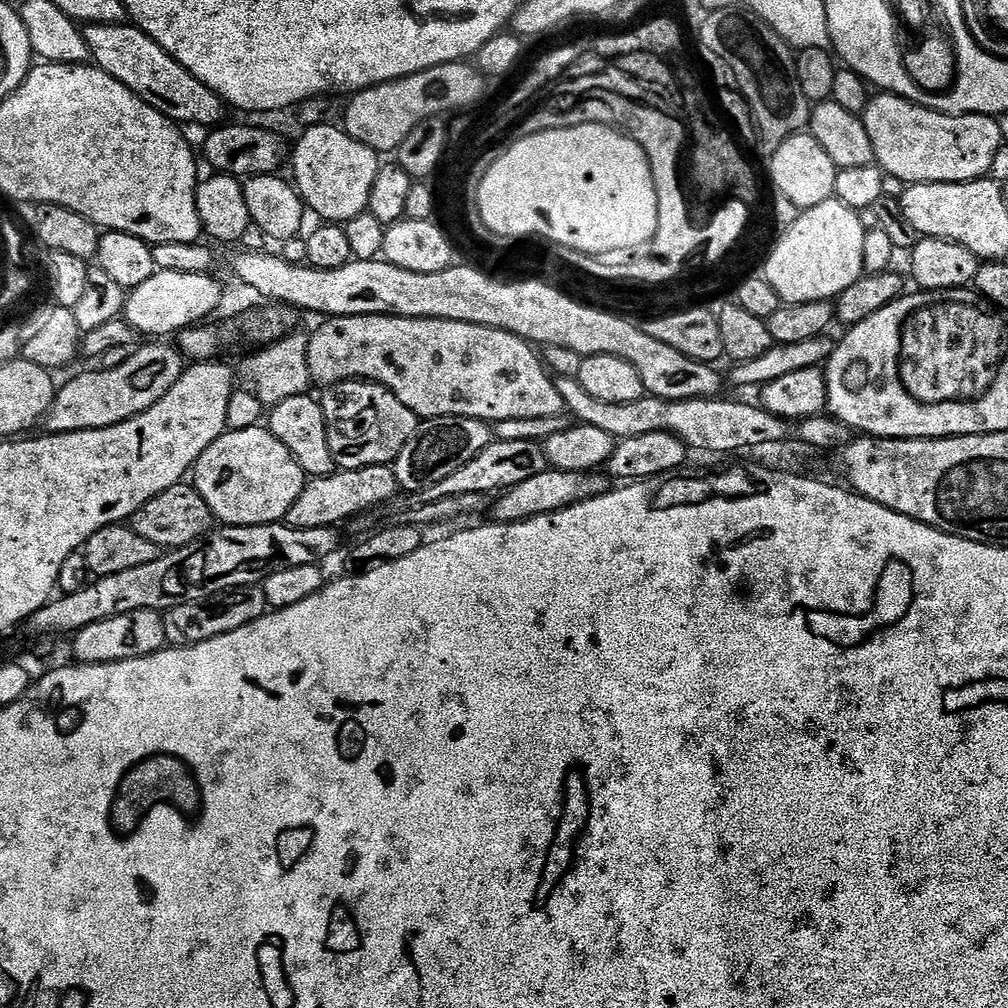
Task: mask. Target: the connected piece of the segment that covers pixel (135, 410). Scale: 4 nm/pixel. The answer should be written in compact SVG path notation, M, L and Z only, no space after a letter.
M171 343L145 344L148 344L145 348L137 347L122 366L84 372L69 384L61 383L46 417L47 431L55 434L109 428L142 414L159 402L180 380L186 361Z

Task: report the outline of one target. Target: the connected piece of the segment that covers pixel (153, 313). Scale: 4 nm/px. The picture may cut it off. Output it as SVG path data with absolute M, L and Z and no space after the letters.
M178 270L157 271L142 286L128 292L128 301L124 304L123 319L136 329L144 338L172 338L177 334L199 325L209 319L208 315L215 310L223 298L224 292L215 280L215 275L207 272L178 274Z

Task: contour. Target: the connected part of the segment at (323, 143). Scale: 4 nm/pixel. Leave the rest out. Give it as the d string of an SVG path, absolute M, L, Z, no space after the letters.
M336 124L304 128L299 136L296 149L290 152L290 168L292 164L291 179L305 209L311 215L313 212L321 216L320 220L324 222L347 222L367 213L370 190L374 188L374 178L382 167L378 153L350 138L350 134Z

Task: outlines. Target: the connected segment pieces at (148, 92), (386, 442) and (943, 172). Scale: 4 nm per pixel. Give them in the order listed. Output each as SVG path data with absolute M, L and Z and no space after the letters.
M131 23L123 24L89 24L83 29L86 38L86 46L91 63L101 68L110 78L122 82L142 102L154 106L158 114L162 114L167 120L177 125L185 126L193 120L196 124L208 124L216 126L226 111L226 105L220 99L220 95L210 86L198 82L186 66L182 66L154 38L150 38L140 28Z
M344 380L341 384L327 385L323 392L319 401L326 418L330 454L337 469L391 465L420 425L421 417L416 416L410 406L402 406L402 402L398 402L398 398L381 384L372 384L368 380Z
M876 94L871 97L862 113L866 134L870 134L870 146L874 146L875 163L887 175L909 184L961 184L967 180L979 180L992 171L994 154L1005 143L999 119L979 114L953 114L942 112L923 103L911 104L904 94Z

